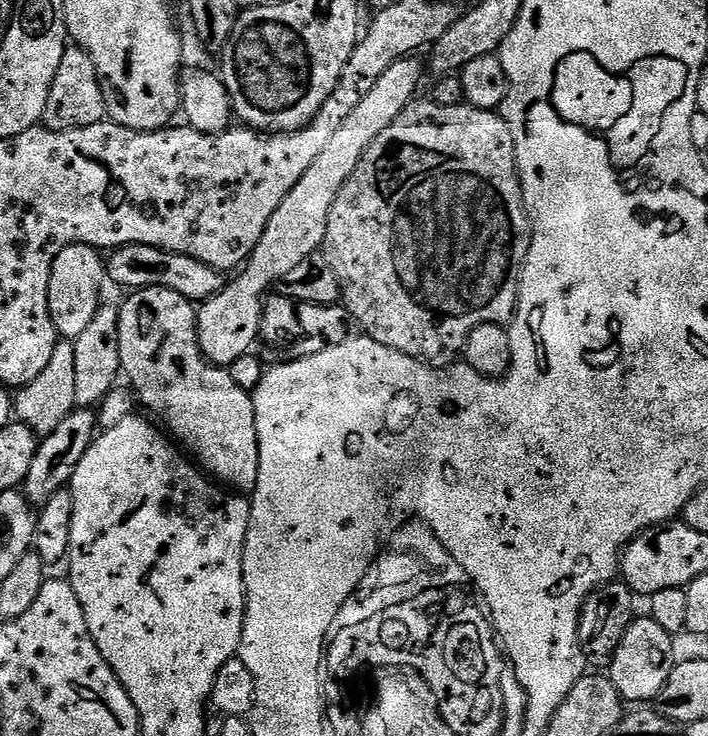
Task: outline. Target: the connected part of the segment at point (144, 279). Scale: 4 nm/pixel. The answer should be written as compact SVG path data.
M125 244L123 248L115 249L107 257L106 276L111 283L113 280L128 288L127 290L169 288L193 302L203 302L217 296L226 283L225 273L221 269L206 266L206 262L200 262L198 258L190 258L186 254L155 248L149 244Z

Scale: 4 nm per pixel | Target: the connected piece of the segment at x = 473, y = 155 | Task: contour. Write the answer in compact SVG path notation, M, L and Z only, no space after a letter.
M431 98L417 99L406 106L378 138L362 154L362 162L350 174L342 186L334 206L330 210L330 222L326 226L323 251L330 257L340 276L340 295L344 307L354 314L360 323L360 331L382 346L390 346L405 352L410 358L421 360L433 368L447 368L461 359L470 332L483 324L507 325L516 314L520 293L520 275L526 262L526 254L532 241L532 222L524 209L524 195L520 177L516 171L516 147L514 134L499 111L491 112L476 108L470 103L437 104Z

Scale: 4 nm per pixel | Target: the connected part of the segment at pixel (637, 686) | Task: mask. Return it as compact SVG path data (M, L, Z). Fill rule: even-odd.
M651 618L640 619L633 619L626 634L622 634L622 642L618 642L618 650L610 665L610 679L621 697L628 702L655 701L666 686L666 678L670 678L670 670L678 662L676 648L672 645L673 633L662 630L662 626Z

